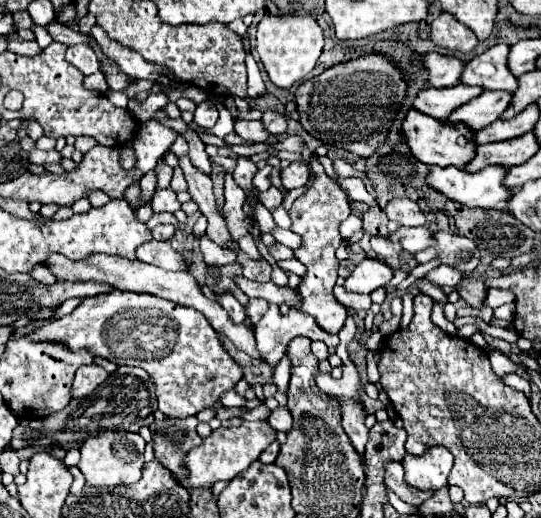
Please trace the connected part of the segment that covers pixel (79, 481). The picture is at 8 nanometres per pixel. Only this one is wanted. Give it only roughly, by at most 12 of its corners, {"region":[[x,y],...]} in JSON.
{"region":[[76,466],[67,467],[73,474],[70,493],[79,496],[85,486],[85,478]]}

